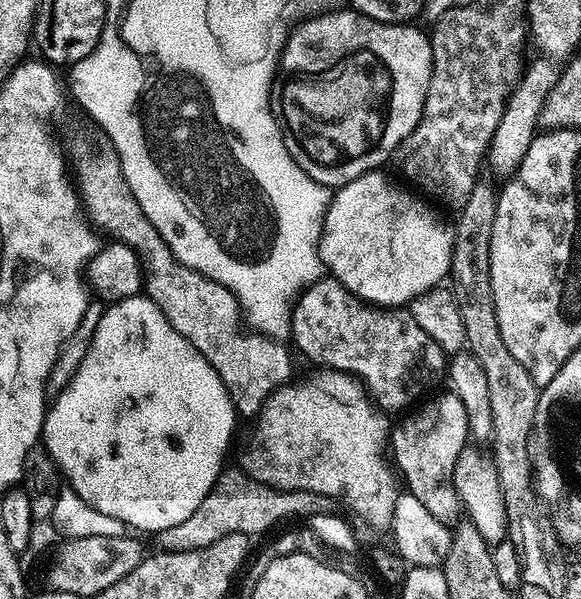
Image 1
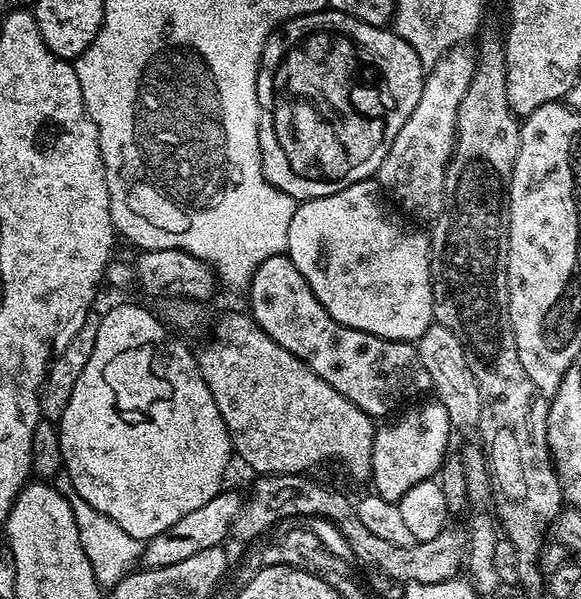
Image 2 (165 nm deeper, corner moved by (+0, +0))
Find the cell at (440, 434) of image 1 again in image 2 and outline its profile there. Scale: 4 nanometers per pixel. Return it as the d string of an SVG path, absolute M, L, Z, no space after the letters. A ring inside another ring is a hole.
M438 402L431 403L417 403L412 406L417 408L409 407L404 410L409 412L401 411L392 418L397 420L389 419L384 422L389 424L381 423L377 427L372 447L370 477L370 484L376 487L373 488L375 495L393 502L399 501L400 496L406 494L406 490L418 486L418 482L433 479L439 473L444 457L449 455L448 439L454 435L454 429L450 422L450 414L446 414L446 406Z

